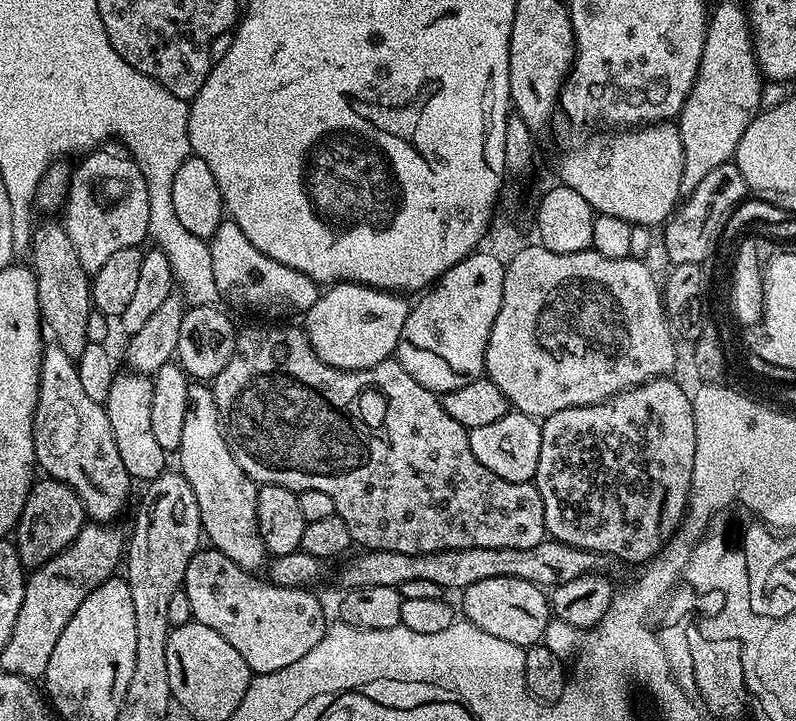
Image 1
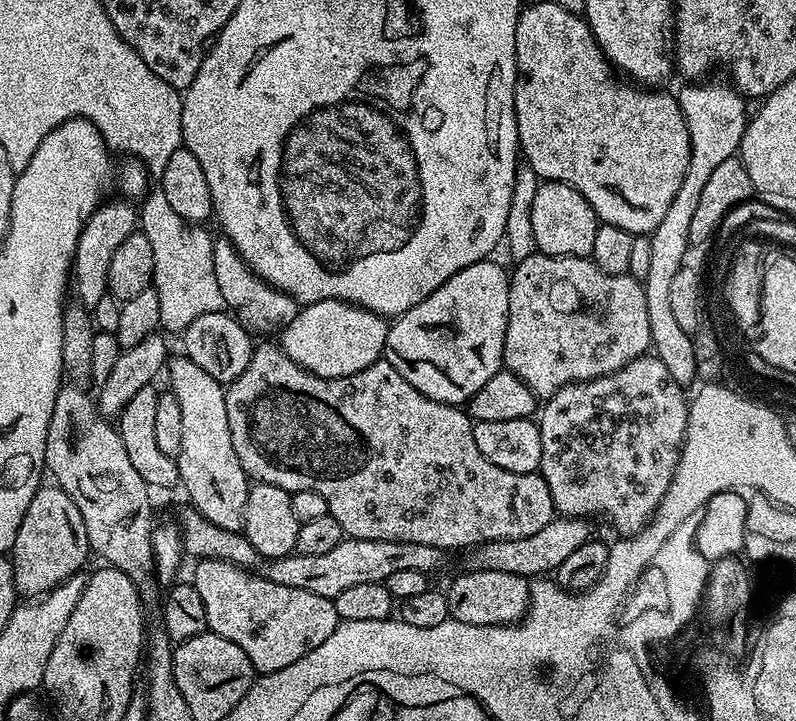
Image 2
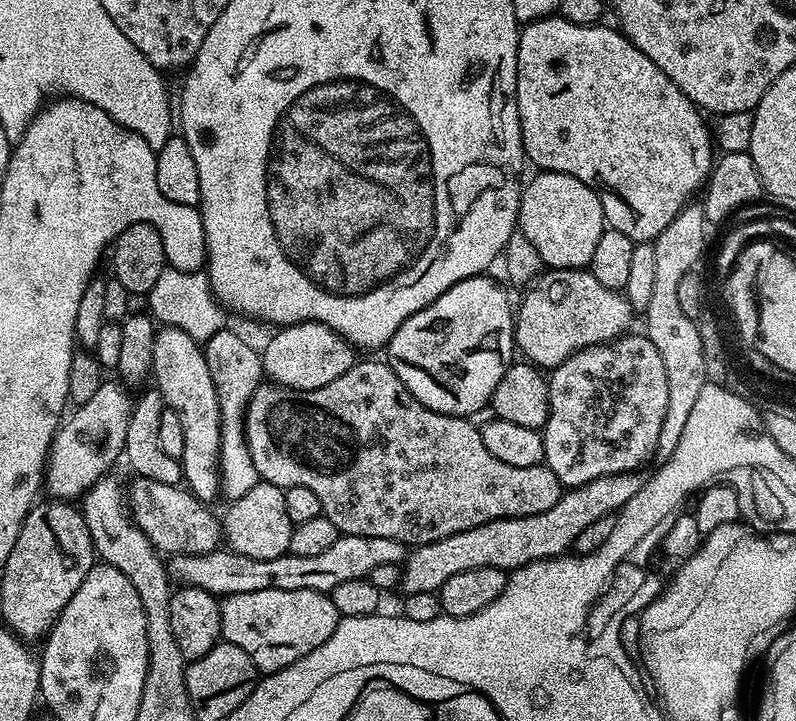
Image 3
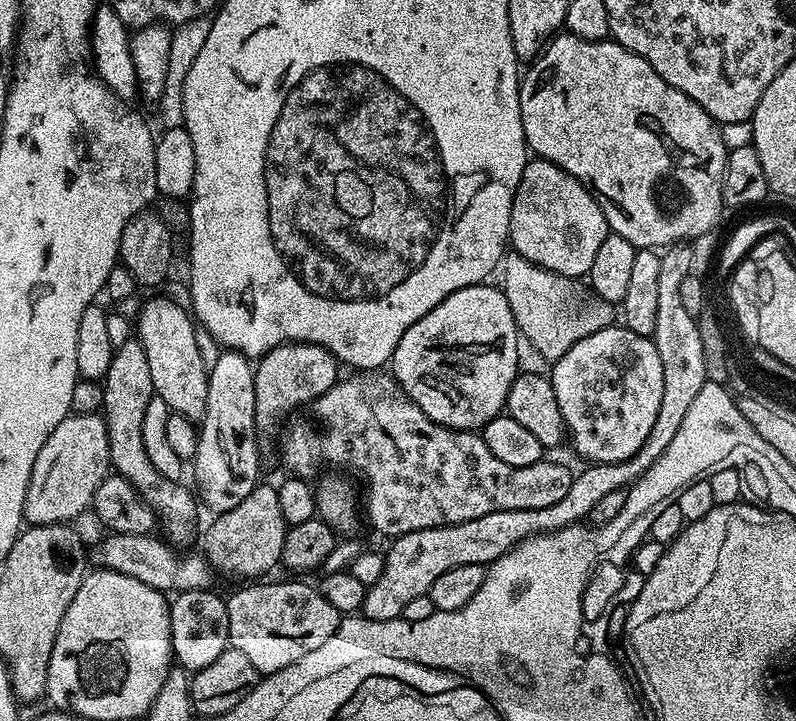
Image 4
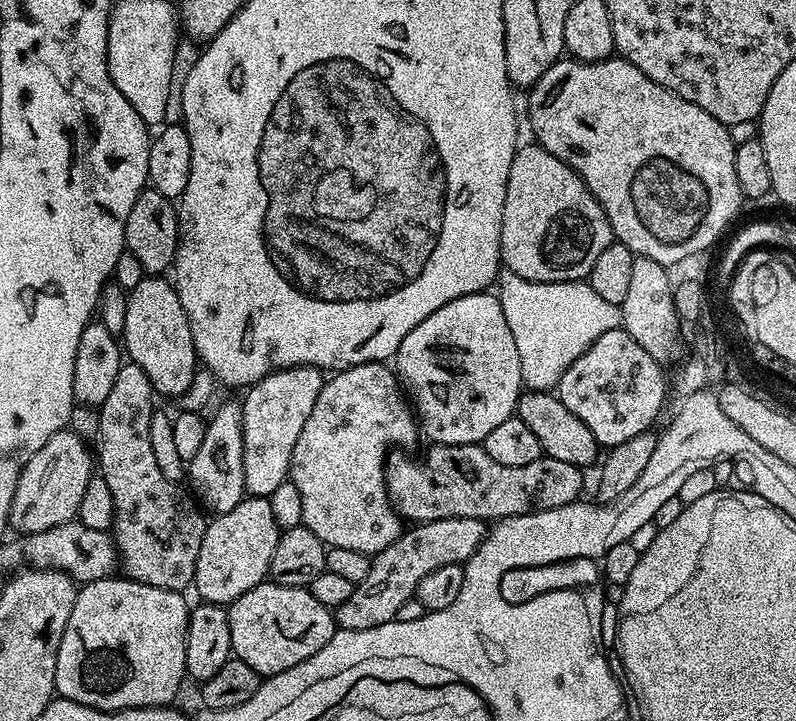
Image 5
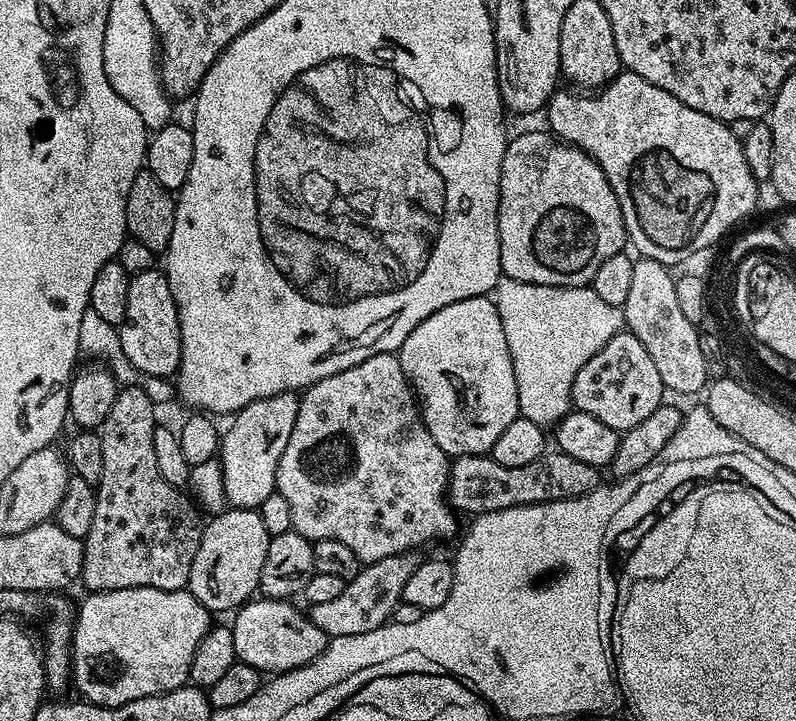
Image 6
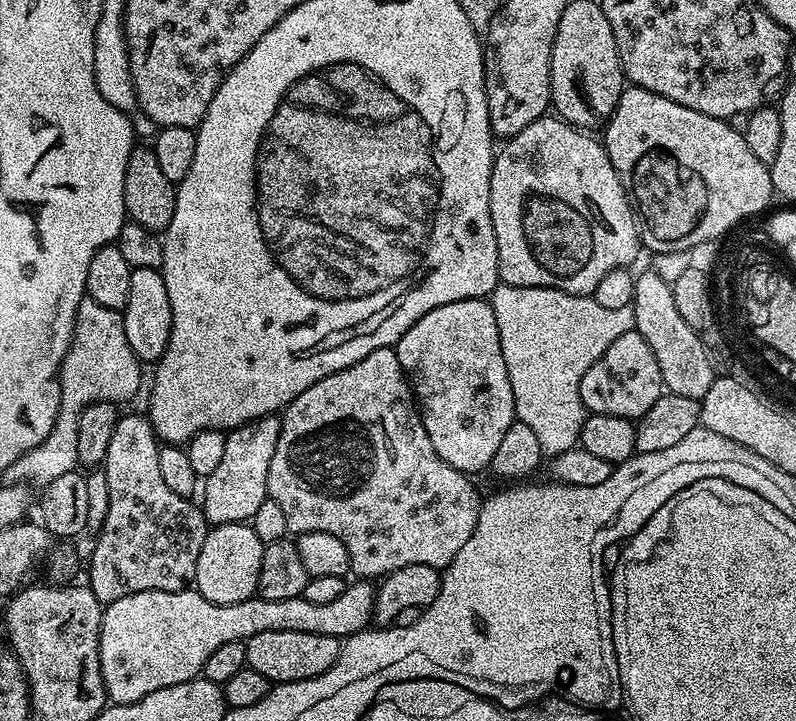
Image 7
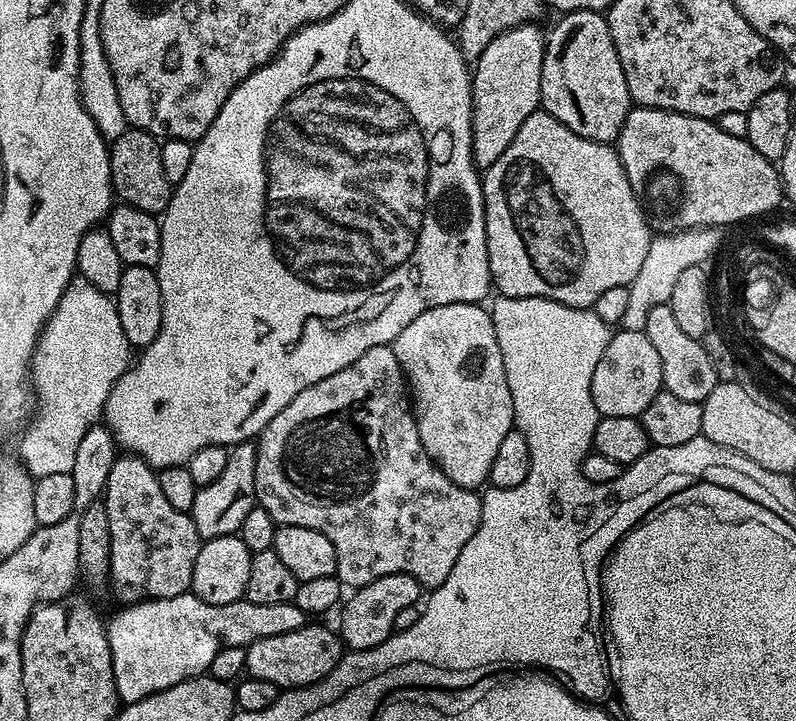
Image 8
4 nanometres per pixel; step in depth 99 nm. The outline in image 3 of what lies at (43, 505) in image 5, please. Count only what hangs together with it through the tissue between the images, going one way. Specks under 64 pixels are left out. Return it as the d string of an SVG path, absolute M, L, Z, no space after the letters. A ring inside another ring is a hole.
M105 382L98 386L94 398L79 405L76 413L72 417L69 415L56 429L56 437L48 450L43 483L49 497L65 502L83 497L85 492L113 471L112 463L124 456L126 426L134 400L132 396L128 397L129 389L123 383L115 383Z

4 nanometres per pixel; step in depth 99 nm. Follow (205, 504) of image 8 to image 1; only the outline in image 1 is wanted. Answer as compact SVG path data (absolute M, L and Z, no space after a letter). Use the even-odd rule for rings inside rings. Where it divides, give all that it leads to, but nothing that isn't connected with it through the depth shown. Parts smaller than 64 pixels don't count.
M337 282L325 287L317 301L303 313L302 327L314 354L332 368L357 372L389 359L401 347L402 326L406 326L409 301L395 292L383 292L365 284Z

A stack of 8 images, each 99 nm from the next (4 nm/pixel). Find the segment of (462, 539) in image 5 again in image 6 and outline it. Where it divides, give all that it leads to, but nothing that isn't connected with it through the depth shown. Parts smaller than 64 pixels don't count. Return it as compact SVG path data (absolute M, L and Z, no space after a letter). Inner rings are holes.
M413 550L394 554L390 558L382 558L378 562L361 567L360 573L345 583L342 594L331 602L318 602L311 605L310 615L314 626L322 630L328 637L353 636L354 634L370 634L370 630L378 630L392 619L393 610L404 599L406 582L414 570L418 570L422 556Z

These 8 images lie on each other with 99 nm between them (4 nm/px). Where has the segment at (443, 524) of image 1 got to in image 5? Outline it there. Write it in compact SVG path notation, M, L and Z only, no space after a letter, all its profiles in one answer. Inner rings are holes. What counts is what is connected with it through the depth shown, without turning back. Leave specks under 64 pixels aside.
M432 444L424 460L411 460L407 451L389 455L384 481L392 509L408 522L442 518L478 518L485 522L521 516L541 508L575 504L581 499L585 473L570 462L540 455L527 466L501 466L479 444Z

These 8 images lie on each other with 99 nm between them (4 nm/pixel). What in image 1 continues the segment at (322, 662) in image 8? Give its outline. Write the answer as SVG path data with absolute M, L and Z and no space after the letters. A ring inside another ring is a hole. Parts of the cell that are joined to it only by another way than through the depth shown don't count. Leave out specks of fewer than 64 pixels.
M204 546L190 558L182 585L186 598L190 598L192 619L222 634L257 676L282 670L282 666L294 666L298 658L310 654L322 642L330 627L330 620L324 617L324 608L312 590L283 588L260 578L230 562L216 548Z

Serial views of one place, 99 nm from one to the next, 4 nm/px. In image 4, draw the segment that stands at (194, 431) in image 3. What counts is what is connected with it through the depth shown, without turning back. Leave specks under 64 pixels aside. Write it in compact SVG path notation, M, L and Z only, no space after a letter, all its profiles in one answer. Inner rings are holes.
M156 296L141 306L140 317L134 320L134 336L146 352L154 395L166 402L169 413L177 412L187 420L200 422L206 410L208 372L203 370L198 352L198 328L183 305L164 296Z

